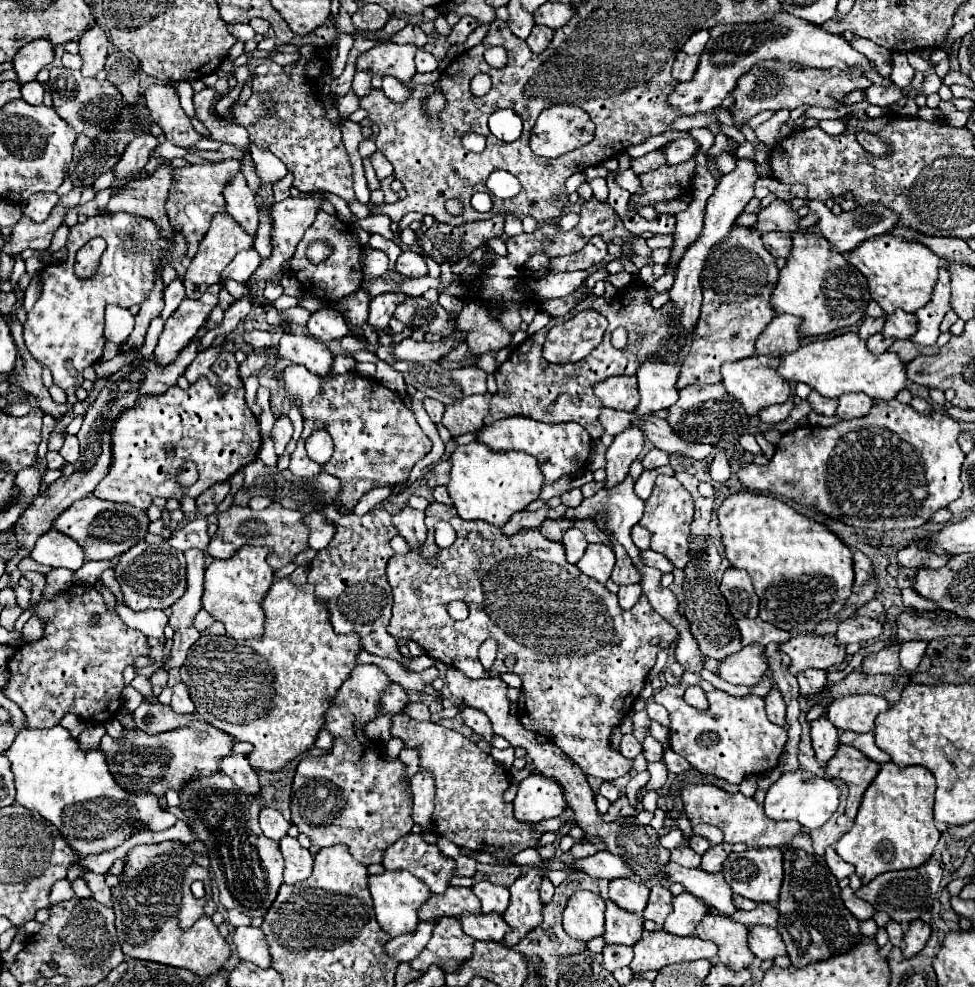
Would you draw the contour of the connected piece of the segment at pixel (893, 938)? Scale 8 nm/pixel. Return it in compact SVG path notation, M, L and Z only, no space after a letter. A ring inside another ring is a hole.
M889 921L889 923L885 925L885 929L887 929L887 933L889 933L889 941L891 941L895 947L901 947L901 945L903 945L903 927L901 927L899 923L895 923L895 921Z

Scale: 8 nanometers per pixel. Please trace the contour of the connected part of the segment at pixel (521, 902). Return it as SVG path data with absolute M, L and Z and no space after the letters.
M535 871L521 875L511 887L511 901L509 907L503 913L503 919L509 923L511 931L505 935L505 945L513 947L517 945L531 929L535 929L543 917L541 917L541 899L539 899L539 885L543 877Z

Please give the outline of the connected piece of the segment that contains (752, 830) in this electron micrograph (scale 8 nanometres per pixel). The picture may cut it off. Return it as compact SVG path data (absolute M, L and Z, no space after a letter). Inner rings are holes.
M685 785L681 789L681 799L685 803L685 811L689 821L695 825L699 821L711 823L719 827L725 835L727 843L745 843L749 847L787 847L791 837L799 835L803 827L795 821L773 821L765 815L763 807L757 805L751 797L743 797L741 793L727 793L713 785Z

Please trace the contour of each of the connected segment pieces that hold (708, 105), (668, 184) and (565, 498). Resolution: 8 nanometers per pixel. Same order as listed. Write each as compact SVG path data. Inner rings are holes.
M777 13L773 21L755 23L755 25L717 25L713 27L709 43L701 53L701 61L697 73L691 81L679 83L669 97L669 105L673 105L681 115L695 115L703 111L711 111L721 105L725 95L735 87L735 81L747 73L755 63L763 59L781 59L785 63L801 63L819 69L849 69L861 67L869 81L875 85L885 85L887 81L873 69L873 65L863 57L857 49L851 49L851 43L839 35L831 35L809 21L803 21L789 13Z
M693 157L691 161L685 161L679 165L663 165L655 171L647 171L639 175L643 193L631 195L627 203L629 211L637 211L645 205L655 205L661 201L671 201L681 197L685 191L691 191L695 167L697 167L697 161Z
M569 489L567 493L561 495L561 503L567 507L577 507L583 501L583 495L579 489Z

